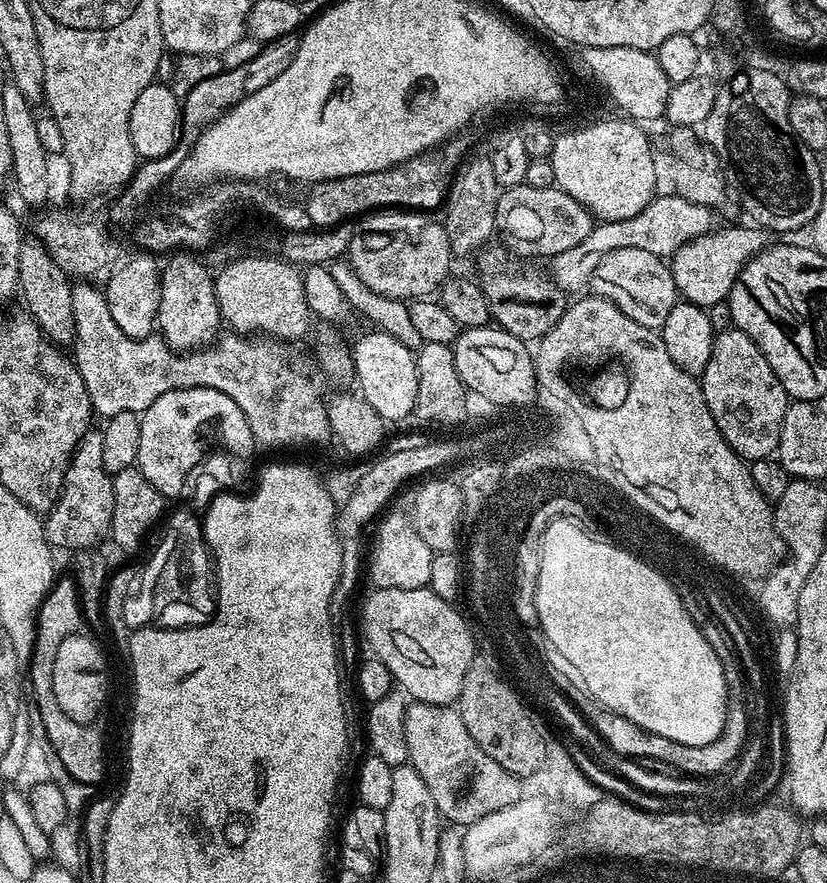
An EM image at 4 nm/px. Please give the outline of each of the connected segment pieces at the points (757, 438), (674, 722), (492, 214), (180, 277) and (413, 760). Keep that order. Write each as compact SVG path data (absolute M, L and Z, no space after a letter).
M733 326L716 333L710 362L706 362L706 370L699 381L706 406L710 406L710 414L714 414L722 438L745 461L769 459L779 449L782 418L790 397L774 370L770 370L770 362L766 362L762 350L758 350L742 329Z
M571 519L555 520L550 526L553 532L548 532L546 541L546 563L536 570L536 619L539 631L544 631L546 639L552 643L552 648L577 672L579 683L604 708L614 710L614 714L622 714L630 718L630 722L638 722L646 730L654 734L662 734L662 738L670 738L674 742L682 742L682 746L706 746L714 742L722 734L722 726L726 722L726 710L730 701L730 680L723 672L722 662L710 643L703 637L698 626L692 621L684 599L676 593L676 587L668 581L665 573L659 567L651 568L644 560L635 556L636 552L620 544L602 539L590 546L587 538L582 538L576 532L578 526Z
M471 155L454 170L445 197L442 223L455 255L460 256L474 251L482 247L491 235L495 235L499 193L500 187L487 155Z
M190 252L171 255L161 269L157 329L173 351L186 353L209 347L222 326L213 273Z
M412 702L406 714L406 746L408 763L418 774L434 798L445 821L467 826L515 803L522 796L521 781L510 775L490 754L482 750L470 736L455 707Z

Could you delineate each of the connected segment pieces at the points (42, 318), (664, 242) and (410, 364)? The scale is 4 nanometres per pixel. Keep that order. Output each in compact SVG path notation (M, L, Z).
M25 238L22 242L22 250L19 255L19 273L20 273L20 289L19 295L24 296L24 304L27 315L35 320L36 325L47 334L48 339L57 346L68 346L75 341L76 327L74 326L74 298L72 297L73 281L64 273L62 266L58 266L58 262L54 262L54 258L50 258L50 254L46 250L46 246L35 238Z
M657 195L655 200L648 203L646 210L642 210L642 214L634 214L634 218L605 220L597 223L590 230L590 234L586 234L586 239L578 242L578 246L570 246L570 250L562 250L562 254L551 257L552 281L563 292L583 293L592 283L592 275L598 262L602 262L602 258L606 258L606 254L614 250L633 248L646 250L655 256L671 258L686 242L713 231L712 216L714 216L713 209L706 205L699 205L698 202L688 201L680 195Z
M368 330L365 336L357 335L351 345L354 380L360 383L359 395L386 422L399 422L416 411L418 398L418 370L413 349L402 346L398 338L379 330Z

